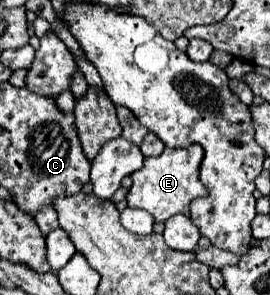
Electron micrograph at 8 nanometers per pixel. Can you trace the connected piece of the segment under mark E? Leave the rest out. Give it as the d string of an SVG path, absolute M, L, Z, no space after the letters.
M191 144L189 148L165 148L161 156L145 158L143 168L131 176L133 184L127 194L127 204L131 208L151 212L155 222L165 222L175 214L189 216L191 202L207 194L205 186L199 180L201 158L203 158L203 148L199 144Z

